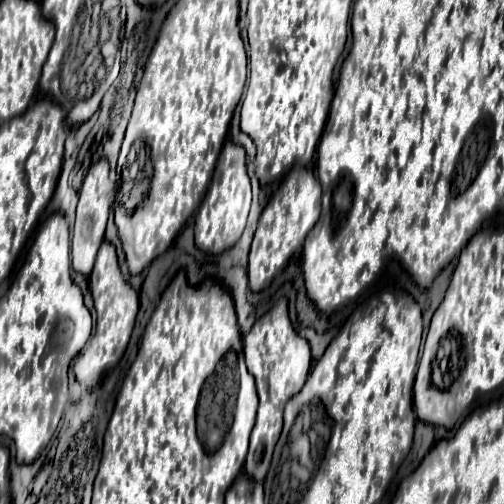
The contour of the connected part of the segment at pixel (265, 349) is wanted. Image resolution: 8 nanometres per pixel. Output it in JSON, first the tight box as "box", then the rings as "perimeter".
{"box":[244,297,312,481],"perimeter":[[[280,297],[274,303],[274,307],[266,315],[262,315],[252,325],[252,329],[244,335],[244,357],[246,357],[248,371],[256,379],[256,389],[258,389],[258,397],[260,397],[260,407],[258,407],[258,415],[256,415],[256,425],[250,435],[250,449],[246,455],[244,469],[252,479],[264,481],[270,459],[272,459],[274,445],[282,431],[284,403],[302,389],[302,385],[308,377],[308,371],[312,367],[310,343],[302,335],[296,333],[292,321],[290,321],[290,315],[288,315],[286,297]]]}

